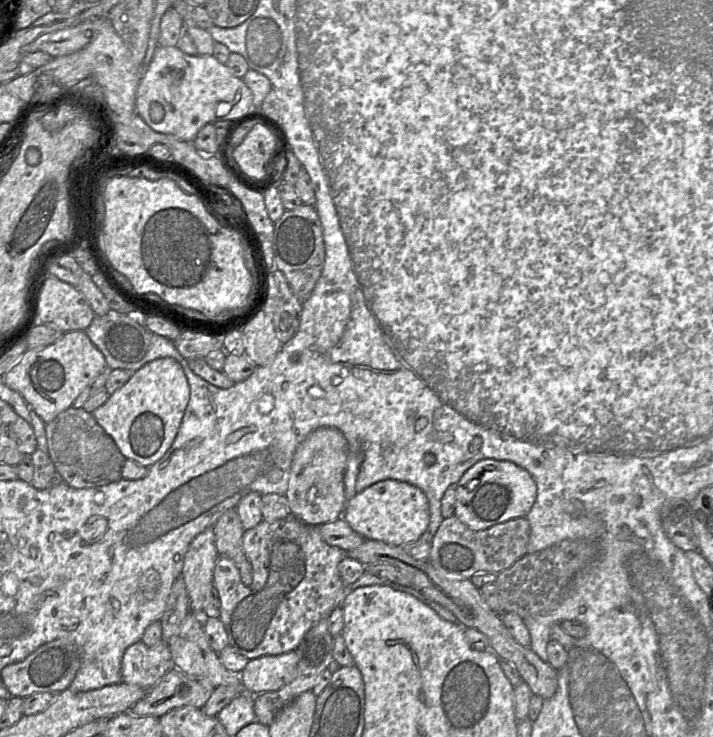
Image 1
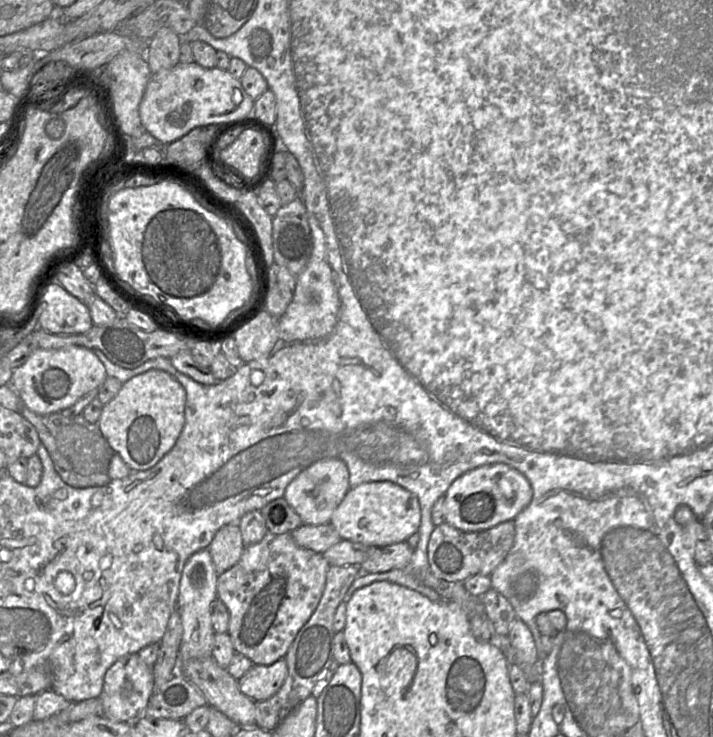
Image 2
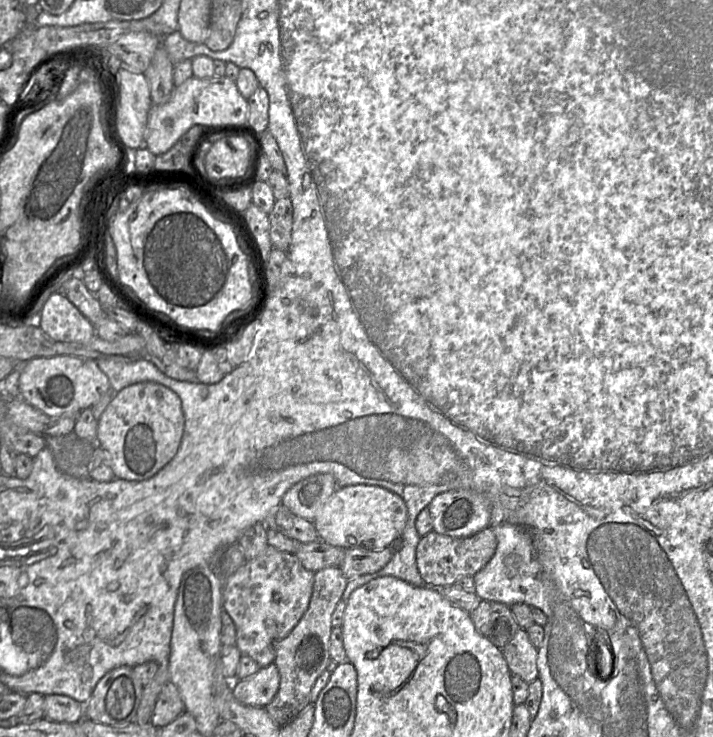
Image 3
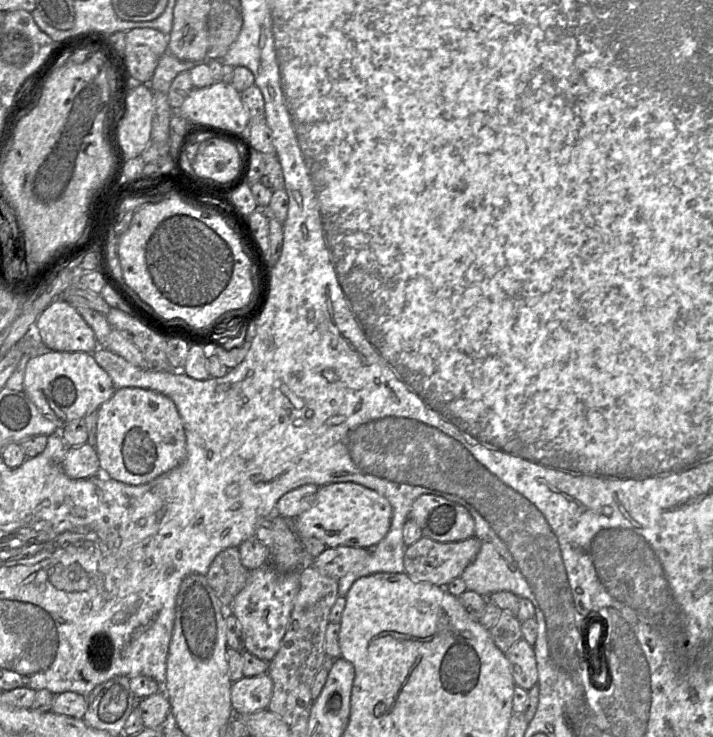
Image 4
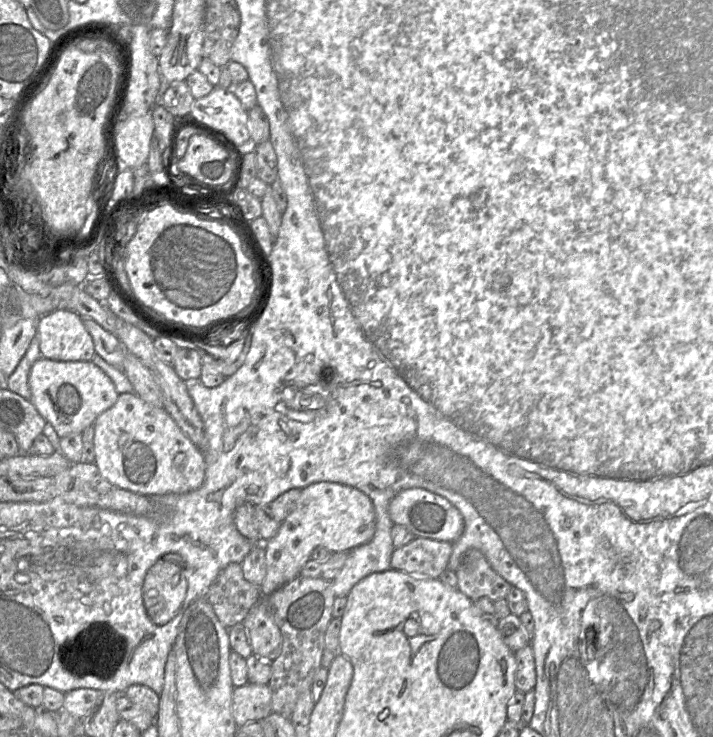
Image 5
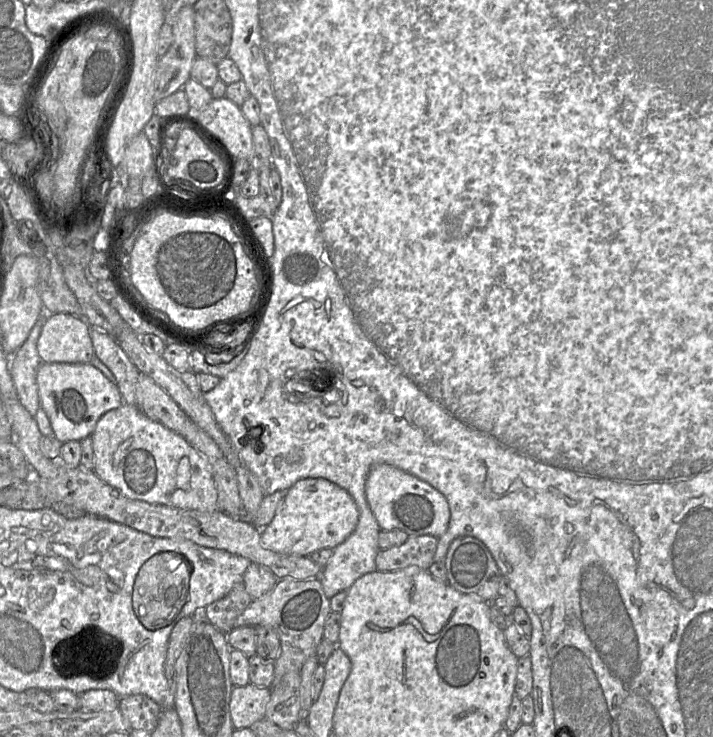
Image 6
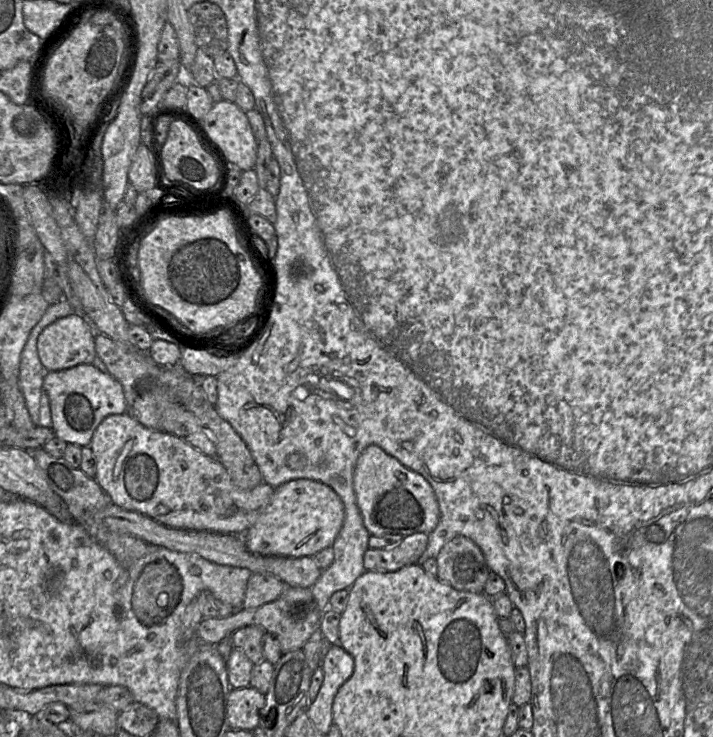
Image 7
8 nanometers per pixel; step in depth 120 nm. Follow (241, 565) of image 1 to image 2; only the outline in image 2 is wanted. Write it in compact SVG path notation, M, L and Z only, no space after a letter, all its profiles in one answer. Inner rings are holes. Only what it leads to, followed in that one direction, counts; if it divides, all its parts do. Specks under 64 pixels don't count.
M238 522L220 528L208 548L217 574L233 567L239 561L244 548Z

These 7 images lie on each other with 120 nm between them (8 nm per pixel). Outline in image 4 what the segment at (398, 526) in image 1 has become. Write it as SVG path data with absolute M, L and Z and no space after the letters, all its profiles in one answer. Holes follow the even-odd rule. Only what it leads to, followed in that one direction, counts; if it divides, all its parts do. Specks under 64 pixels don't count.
M337 482L319 487L312 506L291 522L299 539L314 537L329 548L371 549L388 533L392 513L389 501L376 491L355 482Z

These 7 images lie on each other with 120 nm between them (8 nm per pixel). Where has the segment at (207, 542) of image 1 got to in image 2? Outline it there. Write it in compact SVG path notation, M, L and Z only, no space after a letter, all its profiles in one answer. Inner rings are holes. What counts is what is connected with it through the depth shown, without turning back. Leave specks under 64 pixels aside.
M209 549L200 550L187 560L180 579L177 610L183 627L179 647L179 663L192 658L212 657L215 632L212 627L212 604L217 599L218 574Z

